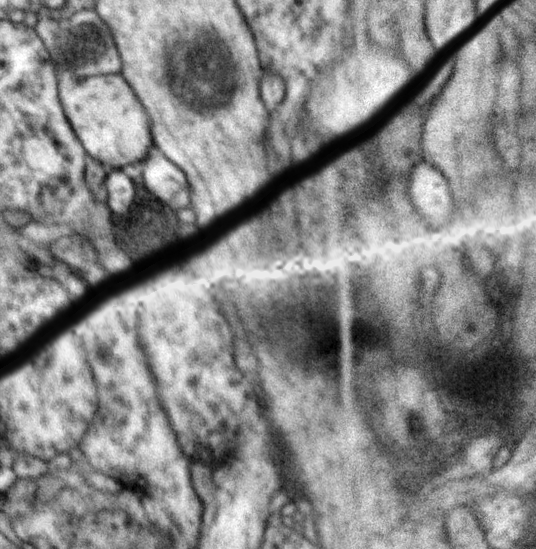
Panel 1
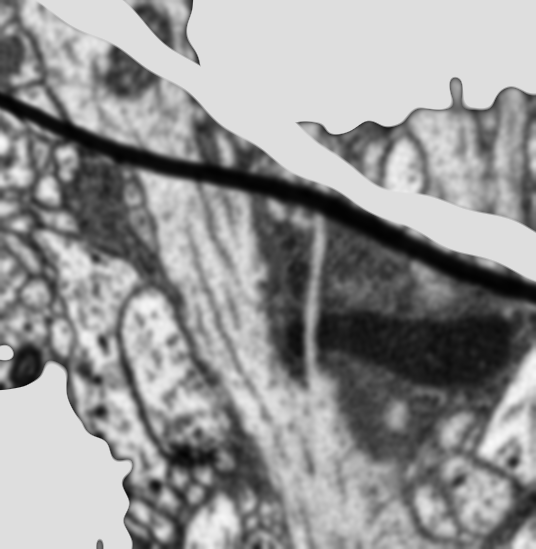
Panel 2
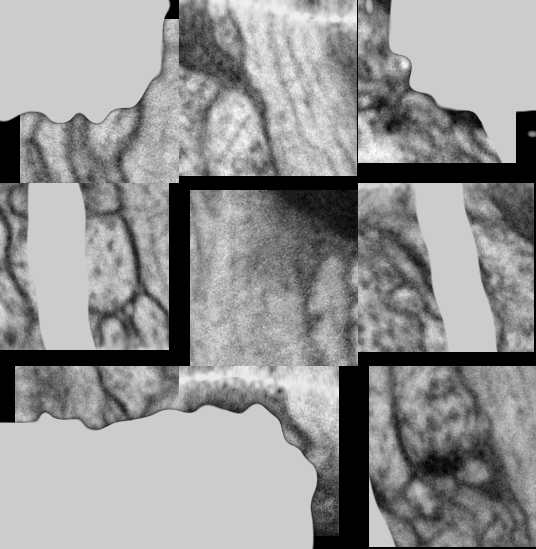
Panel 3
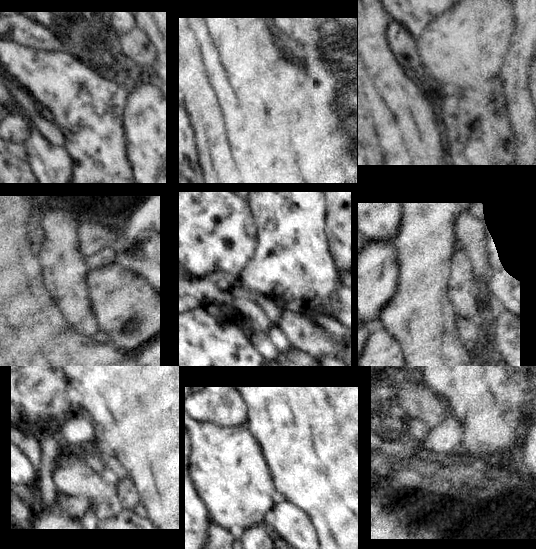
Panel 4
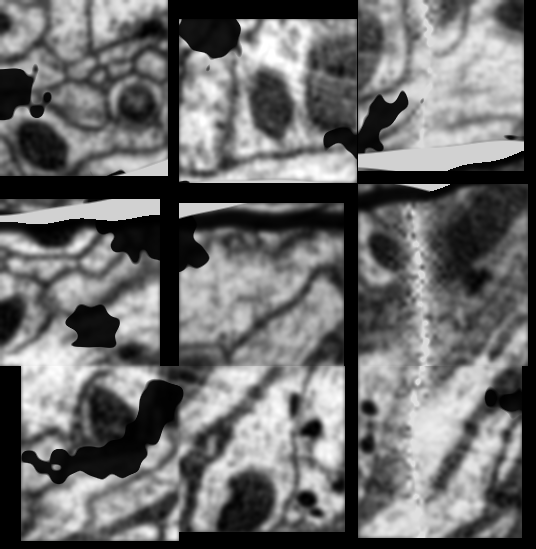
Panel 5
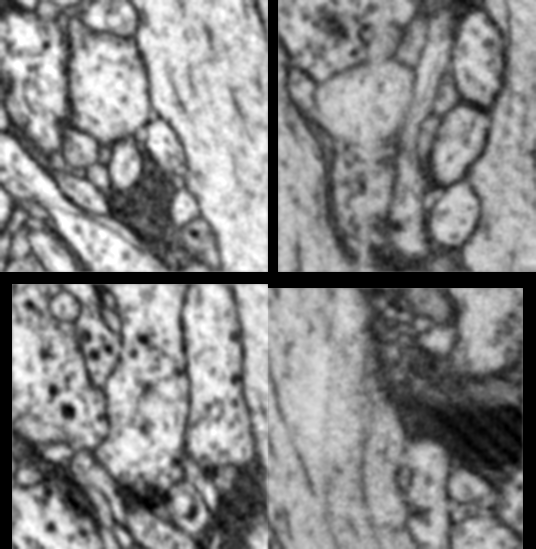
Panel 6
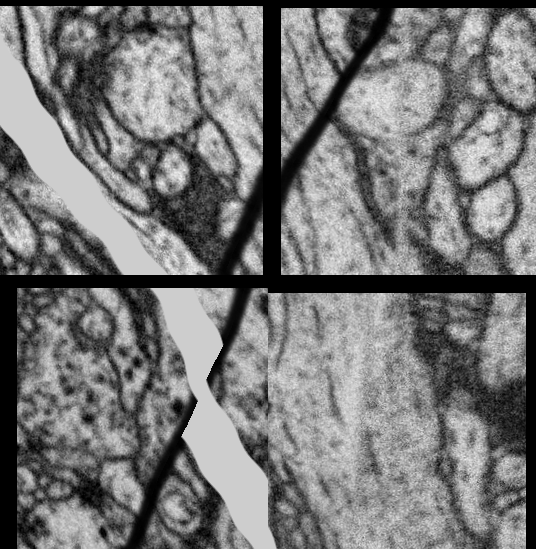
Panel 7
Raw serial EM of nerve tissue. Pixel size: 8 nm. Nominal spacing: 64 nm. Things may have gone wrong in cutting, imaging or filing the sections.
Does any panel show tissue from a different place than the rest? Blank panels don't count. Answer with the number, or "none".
5

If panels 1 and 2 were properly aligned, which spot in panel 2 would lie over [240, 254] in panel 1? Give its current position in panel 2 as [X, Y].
[218, 264]

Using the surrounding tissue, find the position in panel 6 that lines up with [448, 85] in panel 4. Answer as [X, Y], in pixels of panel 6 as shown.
[339, 136]

